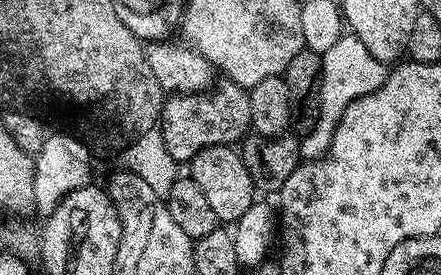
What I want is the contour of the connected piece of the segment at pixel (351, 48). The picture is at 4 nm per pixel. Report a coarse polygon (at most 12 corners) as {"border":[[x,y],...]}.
{"border":[[356,35],[322,52],[315,128],[302,136],[304,160],[327,154],[354,99],[376,91],[388,64]]}

